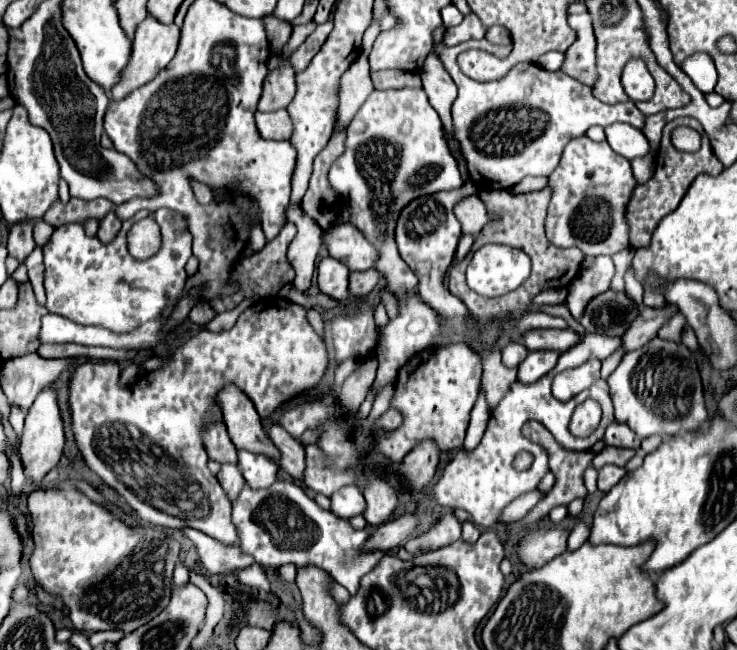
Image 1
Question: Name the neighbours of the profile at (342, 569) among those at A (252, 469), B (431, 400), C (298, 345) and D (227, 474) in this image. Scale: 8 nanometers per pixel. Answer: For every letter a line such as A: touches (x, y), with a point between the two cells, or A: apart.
A: touches (261, 488)
B: apart
C: touches (235, 524)
D: touches (238, 492)

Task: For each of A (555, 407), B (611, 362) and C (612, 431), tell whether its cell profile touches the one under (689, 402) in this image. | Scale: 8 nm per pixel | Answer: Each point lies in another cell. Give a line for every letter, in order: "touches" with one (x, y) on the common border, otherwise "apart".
A: touches (611, 397)
B: touches (617, 366)
C: touches (628, 426)

